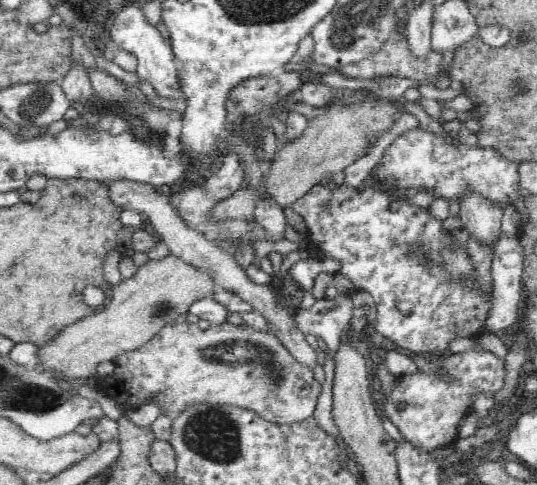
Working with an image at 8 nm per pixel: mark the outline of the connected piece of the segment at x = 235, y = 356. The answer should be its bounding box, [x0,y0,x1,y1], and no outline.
[108,321,322,424]

